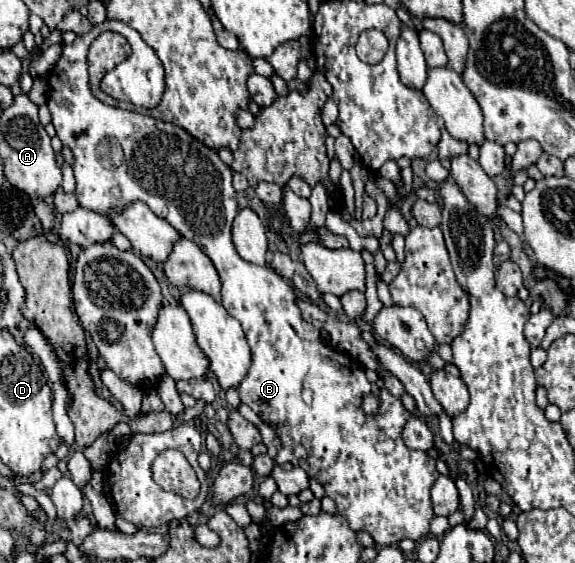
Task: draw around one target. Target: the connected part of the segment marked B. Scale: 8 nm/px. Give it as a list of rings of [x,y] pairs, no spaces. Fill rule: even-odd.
[[[105,20],[103,24],[93,26],[87,34],[77,36],[73,44],[63,44],[61,58],[47,74],[49,82],[49,98],[47,106],[53,116],[53,126],[57,130],[59,140],[73,152],[73,172],[77,180],[75,198],[81,208],[97,212],[101,216],[109,216],[109,212],[123,212],[129,204],[141,200],[145,202],[157,216],[165,218],[183,238],[193,240],[209,260],[215,264],[223,290],[221,290],[221,304],[229,314],[233,314],[249,340],[251,346],[251,366],[247,376],[239,386],[241,402],[253,408],[259,418],[269,424],[283,442],[275,462],[285,464],[291,462],[295,466],[303,466],[311,478],[317,478],[325,488],[325,494],[335,502],[337,512],[347,520],[349,528],[359,532],[367,530],[373,540],[381,546],[397,546],[401,538],[419,540],[429,532],[429,522],[433,518],[429,490],[437,480],[439,472],[435,468],[435,460],[419,450],[409,450],[401,440],[401,430],[411,414],[403,408],[401,400],[394,397],[386,388],[377,394],[375,386],[365,378],[365,370],[359,362],[351,362],[345,354],[333,350],[325,342],[321,342],[319,330],[301,318],[301,310],[297,308],[297,296],[289,282],[281,278],[269,266],[257,266],[245,262],[237,250],[233,252],[231,242],[231,222],[237,214],[237,198],[231,186],[231,168],[225,166],[219,154],[197,138],[193,138],[183,128],[163,122],[151,116],[143,116],[131,110],[121,110],[99,102],[89,88],[89,74],[87,74],[87,50],[91,42],[101,34],[99,30],[113,30],[123,34],[131,44],[139,44],[145,48],[145,60],[151,60],[151,66],[161,70],[161,60],[157,58],[155,50],[145,44],[141,34],[119,20]],[[375,394],[379,398],[379,409],[375,414],[363,412],[363,396]],[[391,438],[395,448],[391,454],[379,454],[375,450],[377,442]],[[303,446],[307,456],[301,464],[293,456],[293,448]]]

